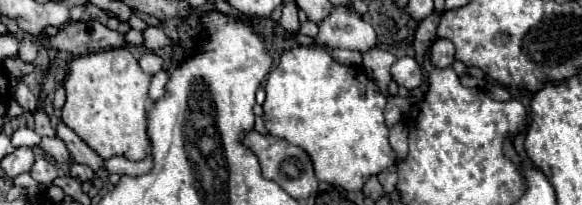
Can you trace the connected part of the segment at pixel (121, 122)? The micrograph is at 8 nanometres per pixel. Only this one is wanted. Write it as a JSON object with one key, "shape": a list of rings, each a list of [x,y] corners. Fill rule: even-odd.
{"shape":[[[127,47],[83,55],[69,65],[65,79],[67,101],[61,119],[103,159],[119,155],[129,161],[141,161],[151,151],[147,137],[149,83],[151,77],[139,69]]]}

